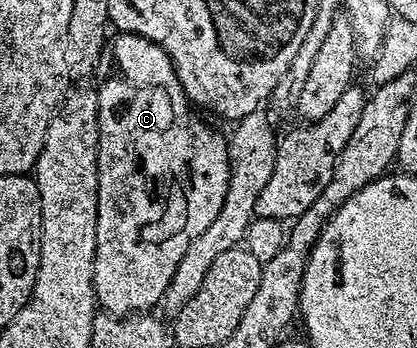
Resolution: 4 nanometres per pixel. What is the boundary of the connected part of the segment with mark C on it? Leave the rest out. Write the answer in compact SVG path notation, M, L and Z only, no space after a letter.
M119 33L110 40L109 59L110 55L115 68L97 87L99 184L93 285L98 306L106 314L126 317L160 306L185 249L213 225L225 201L223 192L229 189L231 152L228 140L194 115L164 47L140 35Z

